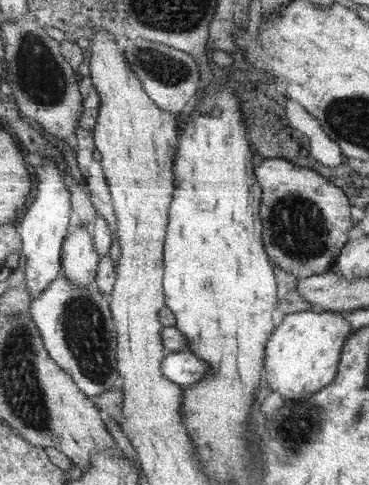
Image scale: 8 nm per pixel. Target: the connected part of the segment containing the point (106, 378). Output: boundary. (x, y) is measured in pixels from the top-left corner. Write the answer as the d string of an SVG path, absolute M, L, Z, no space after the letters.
M63 272L59 278L53 281L49 288L39 298L35 298L31 304L29 313L44 339L45 348L53 357L53 360L63 369L72 375L77 386L89 397L101 396L113 387L122 388L124 378L121 378L118 369L118 338L120 334L116 329L116 322L112 315L109 295L103 294L98 285L94 282L90 286L76 286Z

